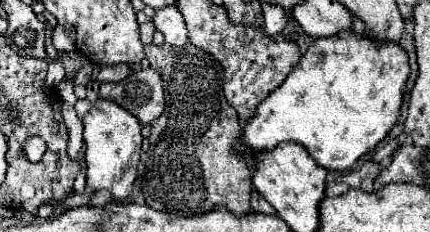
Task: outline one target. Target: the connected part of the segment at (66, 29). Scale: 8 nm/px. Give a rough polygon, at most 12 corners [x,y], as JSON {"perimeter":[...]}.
{"perimeter":[[56,25],[52,31],[54,47],[76,49],[76,31],[72,25]]}

